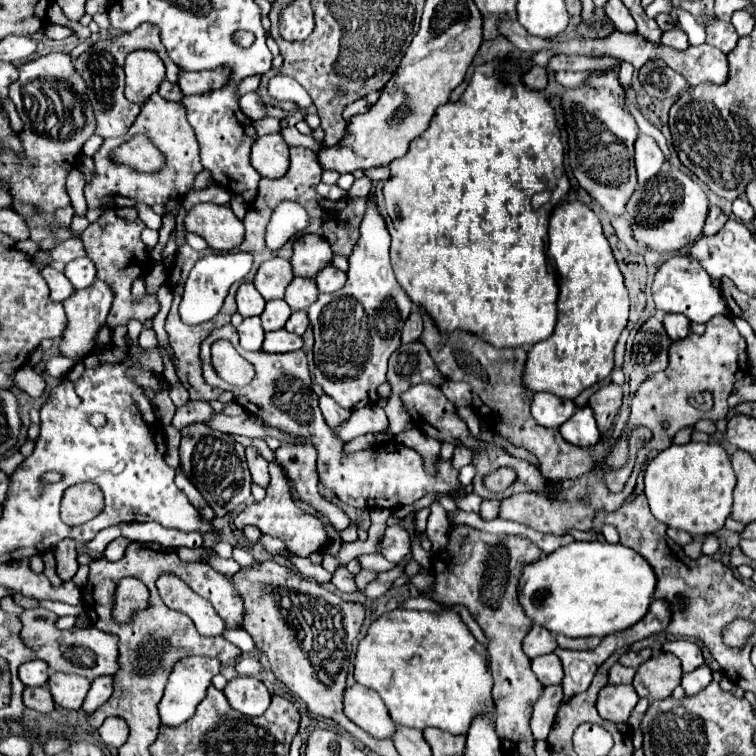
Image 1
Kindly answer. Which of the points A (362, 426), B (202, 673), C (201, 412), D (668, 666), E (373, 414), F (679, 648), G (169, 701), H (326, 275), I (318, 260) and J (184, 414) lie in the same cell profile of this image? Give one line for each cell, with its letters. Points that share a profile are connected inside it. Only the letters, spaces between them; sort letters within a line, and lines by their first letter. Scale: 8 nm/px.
A E
B G
C J
D
F
H
I

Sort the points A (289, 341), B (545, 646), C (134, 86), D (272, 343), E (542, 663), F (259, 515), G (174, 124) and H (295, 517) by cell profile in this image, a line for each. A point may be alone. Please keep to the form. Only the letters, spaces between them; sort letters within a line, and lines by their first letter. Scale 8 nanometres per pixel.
A D
B
C
E
F H
G

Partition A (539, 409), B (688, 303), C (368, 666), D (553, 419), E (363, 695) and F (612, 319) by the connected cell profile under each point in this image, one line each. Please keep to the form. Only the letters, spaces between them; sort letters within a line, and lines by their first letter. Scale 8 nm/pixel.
A D
B
C
E
F

